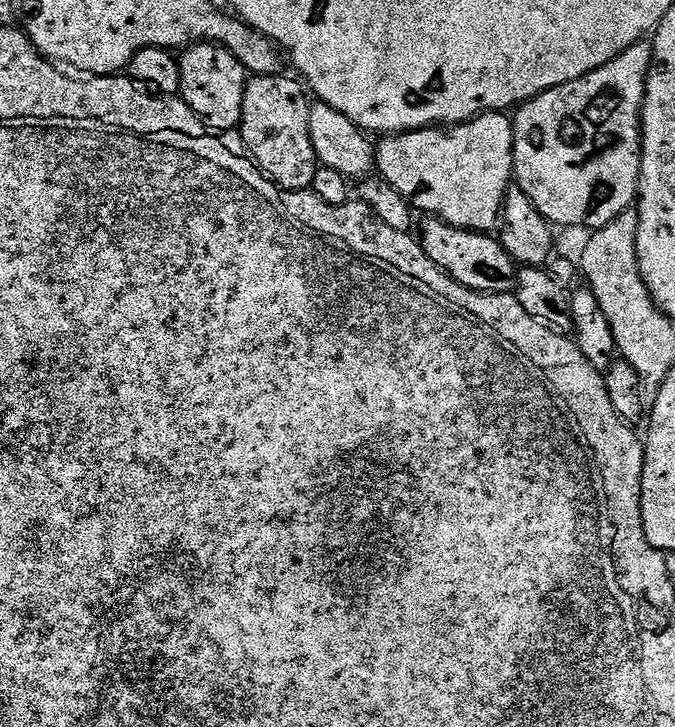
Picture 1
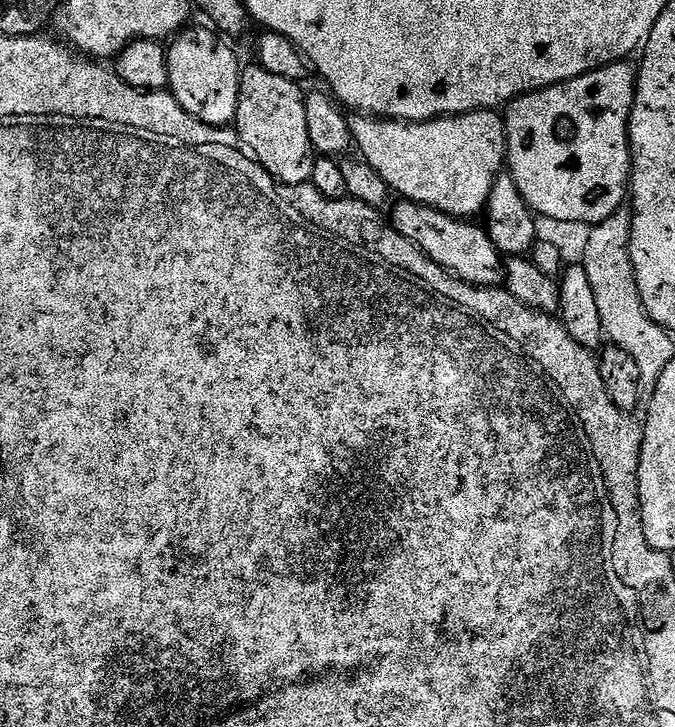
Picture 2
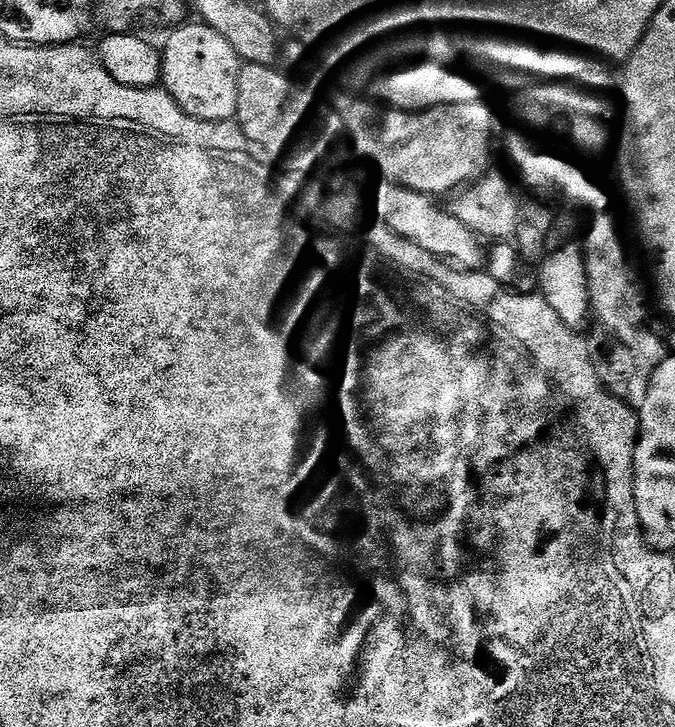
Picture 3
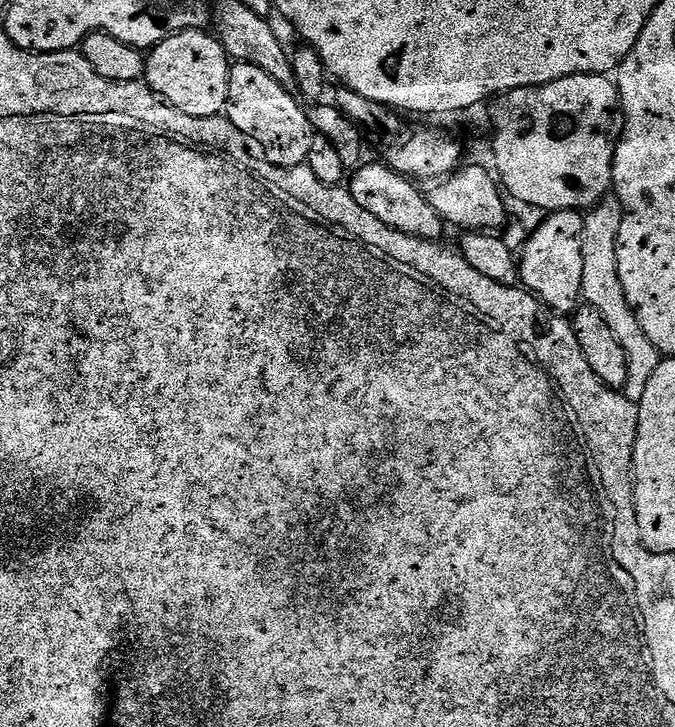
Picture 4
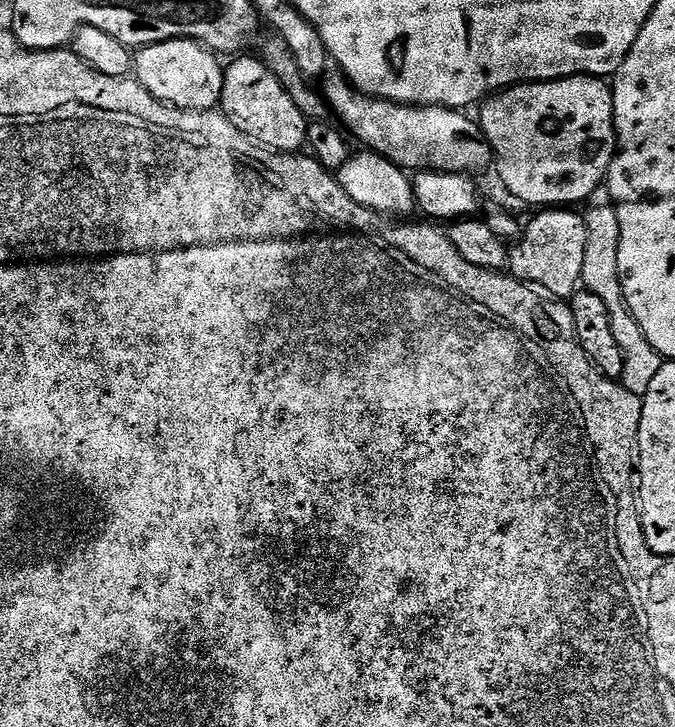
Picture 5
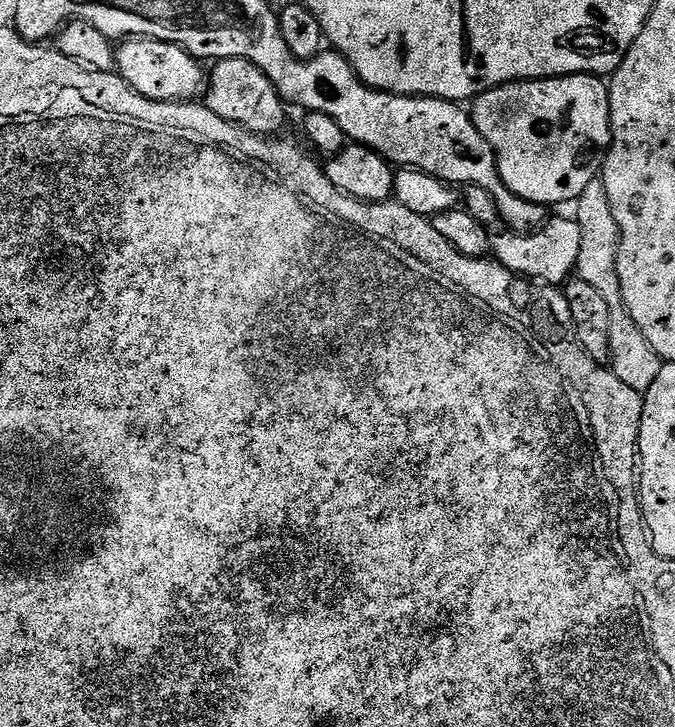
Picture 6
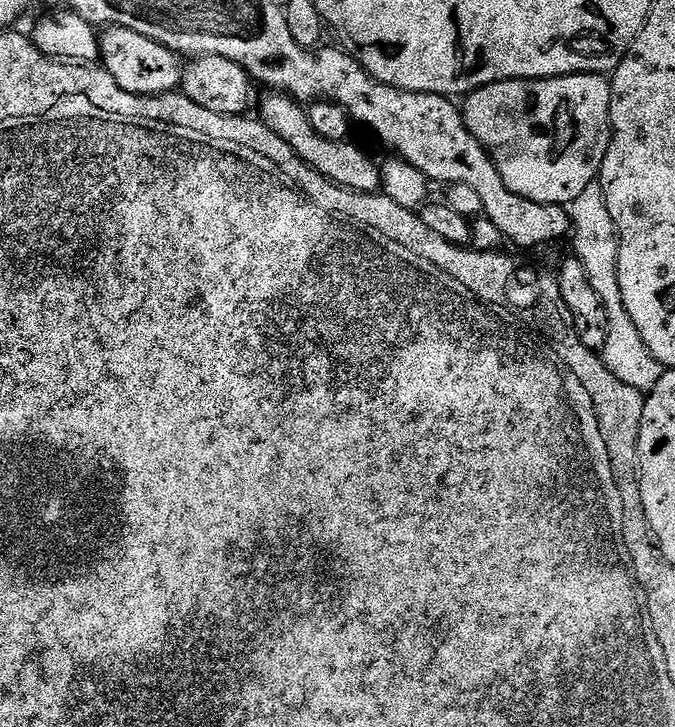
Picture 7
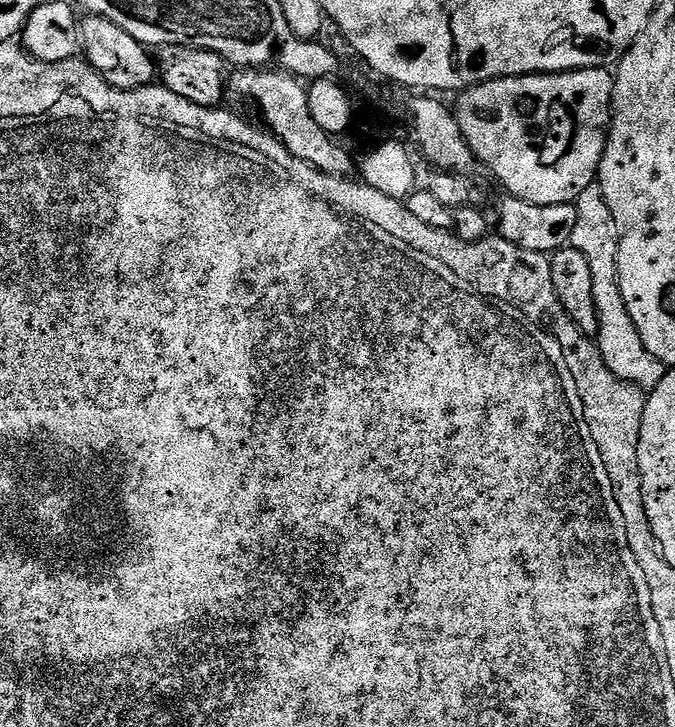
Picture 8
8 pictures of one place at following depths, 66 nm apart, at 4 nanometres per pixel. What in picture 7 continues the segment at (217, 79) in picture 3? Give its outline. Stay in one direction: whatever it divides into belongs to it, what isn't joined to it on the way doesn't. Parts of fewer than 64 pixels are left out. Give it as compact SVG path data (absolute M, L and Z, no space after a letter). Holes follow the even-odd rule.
M111 26L105 27L99 38L99 63L122 90L135 96L167 96L181 87L182 68L179 63L176 65L177 53L165 44L154 42L154 38L146 38L146 34L138 34L138 30Z

